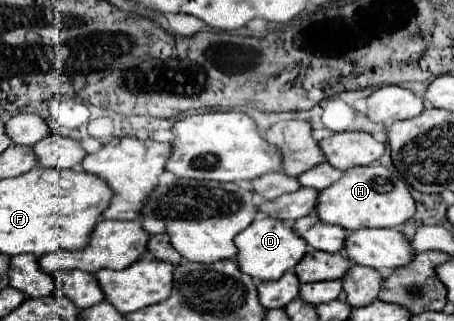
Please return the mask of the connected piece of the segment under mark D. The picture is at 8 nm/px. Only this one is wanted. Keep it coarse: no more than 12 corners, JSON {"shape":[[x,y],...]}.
{"shape":[[269,216],[235,236],[237,266],[279,280],[307,242]]}

